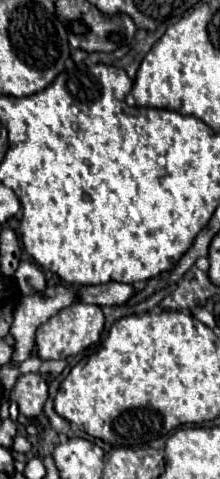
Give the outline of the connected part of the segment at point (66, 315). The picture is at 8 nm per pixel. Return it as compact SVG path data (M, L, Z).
M74 302L68 308L62 308L58 314L54 314L48 322L44 322L36 330L36 350L40 360L66 360L68 356L76 356L80 350L86 350L90 346L100 342L104 330L104 314L100 306Z

